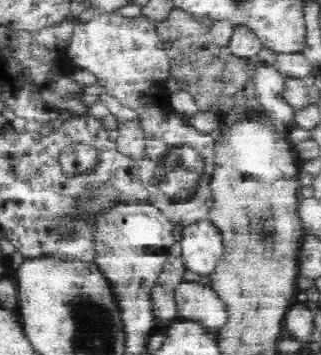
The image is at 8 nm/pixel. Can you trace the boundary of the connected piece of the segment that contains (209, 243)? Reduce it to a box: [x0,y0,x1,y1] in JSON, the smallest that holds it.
[180,219,223,277]

